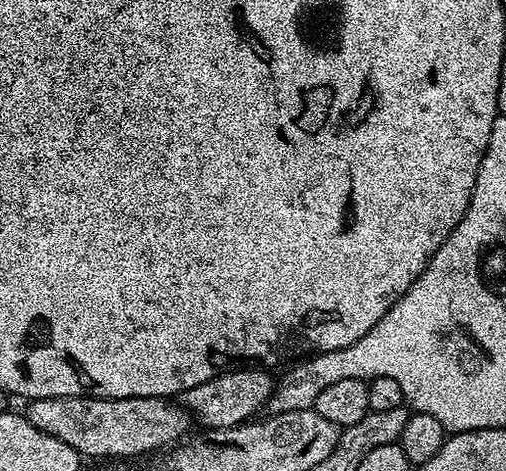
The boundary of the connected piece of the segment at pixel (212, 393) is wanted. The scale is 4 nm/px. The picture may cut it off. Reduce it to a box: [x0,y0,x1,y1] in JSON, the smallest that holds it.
[180,365,276,429]

